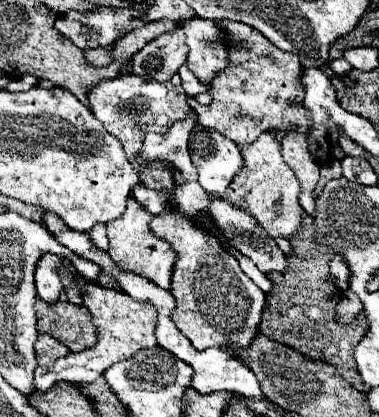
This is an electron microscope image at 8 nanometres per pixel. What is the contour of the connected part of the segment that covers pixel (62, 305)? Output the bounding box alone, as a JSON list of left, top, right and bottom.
[36,297,96,351]

